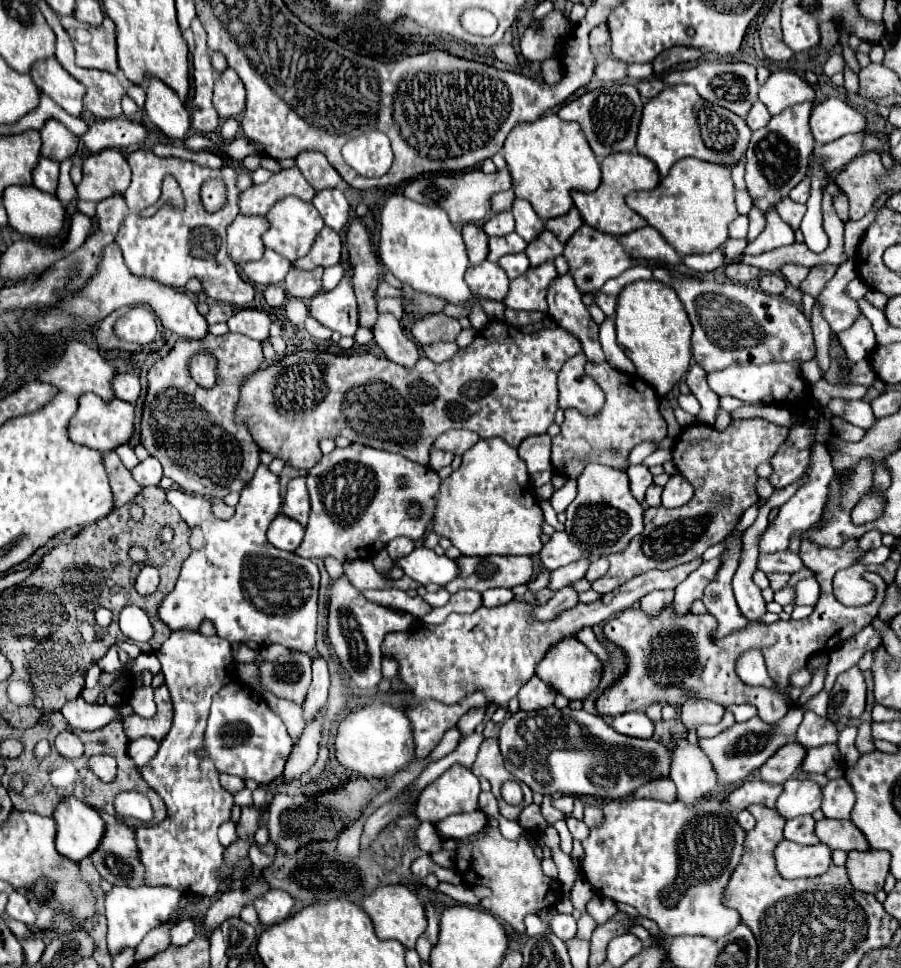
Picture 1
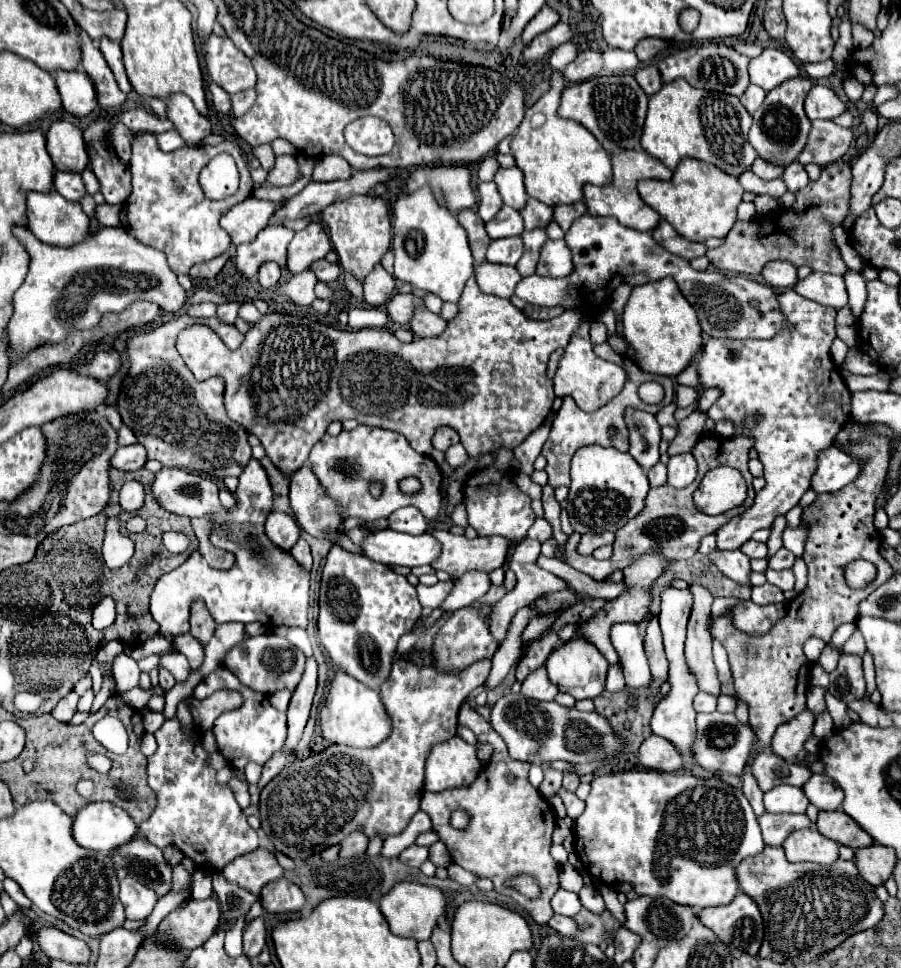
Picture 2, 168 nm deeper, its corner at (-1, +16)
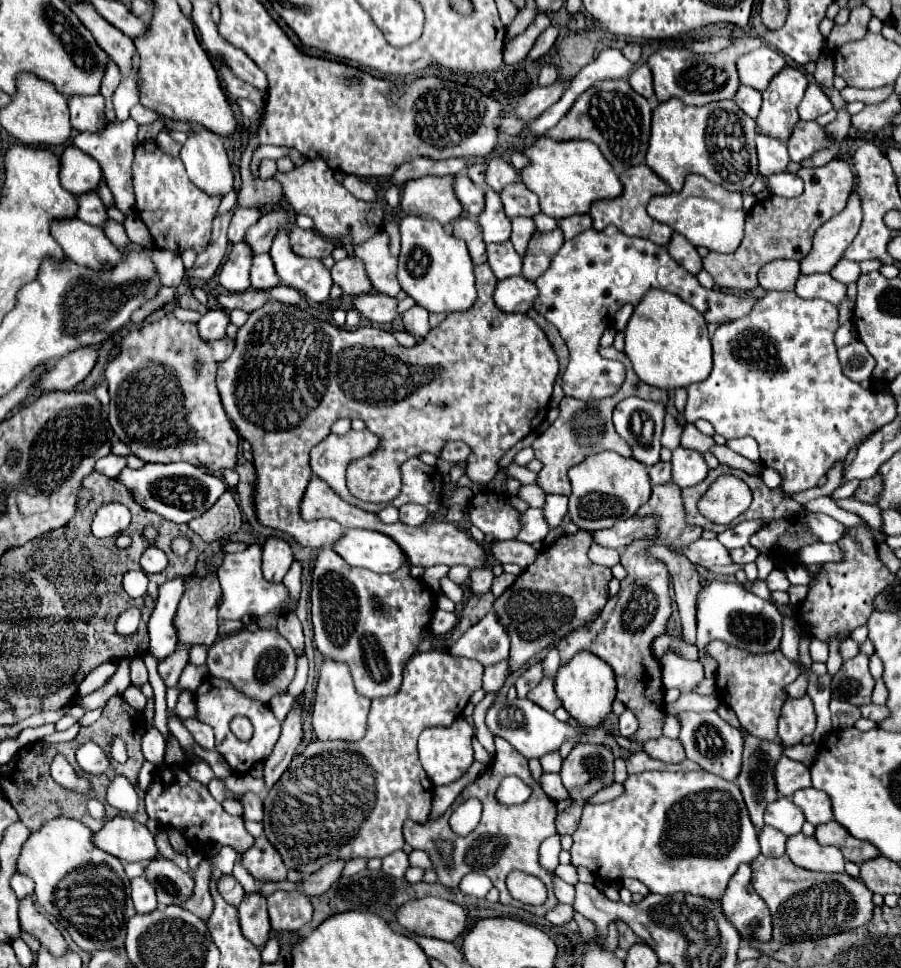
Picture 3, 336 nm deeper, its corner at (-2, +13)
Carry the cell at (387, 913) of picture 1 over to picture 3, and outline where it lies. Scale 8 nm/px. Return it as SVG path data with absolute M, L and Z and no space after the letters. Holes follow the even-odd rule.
M438 897L412 899L396 911L396 921L414 935L454 941L466 927L466 911Z

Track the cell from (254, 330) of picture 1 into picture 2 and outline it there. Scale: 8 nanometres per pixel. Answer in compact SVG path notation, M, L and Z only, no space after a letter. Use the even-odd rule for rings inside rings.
M223 302L217 306L217 318L225 324L233 324L239 312L239 304L237 302Z

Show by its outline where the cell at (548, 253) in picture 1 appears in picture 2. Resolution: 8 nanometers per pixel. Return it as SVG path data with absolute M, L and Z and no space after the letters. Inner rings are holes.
M529 198L525 208L519 210L519 214L521 214L523 222L525 222L525 228L537 228L537 226L545 228L553 220L553 208L541 204L535 198Z

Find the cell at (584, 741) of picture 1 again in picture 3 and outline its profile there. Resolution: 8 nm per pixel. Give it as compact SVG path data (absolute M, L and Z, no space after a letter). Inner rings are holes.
M514 699L514 701L496 701L488 713L486 713L486 725L488 729L502 737L508 739L508 743L526 759L540 759L552 751L558 751L564 741L572 741L574 745L582 741L584 731L576 725L558 721L552 713L544 711L530 699Z

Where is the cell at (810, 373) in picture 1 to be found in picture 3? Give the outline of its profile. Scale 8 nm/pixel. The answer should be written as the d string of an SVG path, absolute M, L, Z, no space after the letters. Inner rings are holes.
M856 183L844 211L840 211L840 215L832 217L816 231L812 241L812 253L804 261L800 261L802 273L828 273L842 259L846 247L856 237L856 231L860 229L860 219L862 207Z

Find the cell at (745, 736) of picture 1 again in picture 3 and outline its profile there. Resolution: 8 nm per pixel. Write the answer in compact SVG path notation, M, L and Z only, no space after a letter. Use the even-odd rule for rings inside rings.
M716 711L708 713L680 713L682 721L682 731L680 731L680 741L684 745L686 757L694 763L698 763L702 769L708 773L716 773L728 781L736 781L736 775L740 775L742 767L742 749L744 749L744 739L736 727L726 723Z

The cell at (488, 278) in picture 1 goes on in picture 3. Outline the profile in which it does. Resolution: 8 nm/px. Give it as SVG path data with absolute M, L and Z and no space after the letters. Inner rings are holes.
M516 275L512 279L498 281L494 291L494 303L498 309L508 313L516 313L516 311L526 313L532 307L536 295L538 295L536 285L524 279L522 275Z

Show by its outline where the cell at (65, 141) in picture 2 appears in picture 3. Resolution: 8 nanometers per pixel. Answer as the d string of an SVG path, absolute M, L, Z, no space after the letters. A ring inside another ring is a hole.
M72 145L64 149L60 157L60 181L64 189L68 189L74 195L80 195L84 191L96 189L100 179L100 167L92 157L84 155L84 151Z

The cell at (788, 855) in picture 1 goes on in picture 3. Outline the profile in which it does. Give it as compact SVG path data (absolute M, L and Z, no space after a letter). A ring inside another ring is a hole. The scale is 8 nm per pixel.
M804 833L792 835L786 841L786 855L798 867L810 871L824 873L842 873L844 871L844 855L836 847L824 847L816 843L814 837L806 837Z

